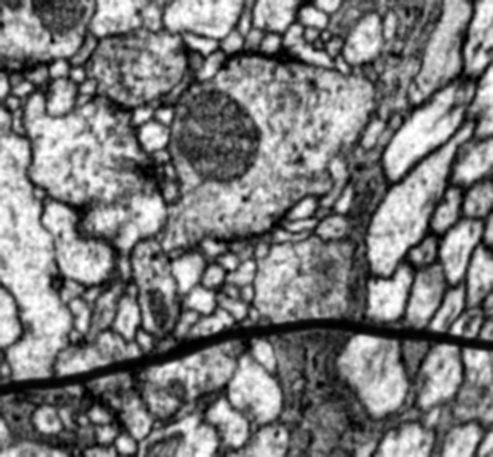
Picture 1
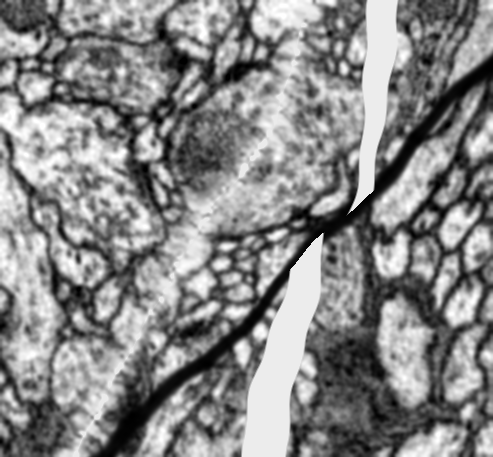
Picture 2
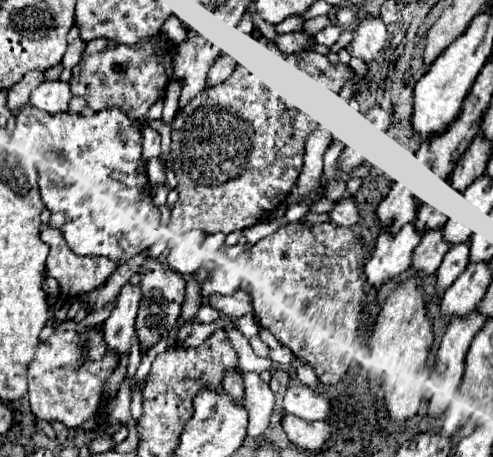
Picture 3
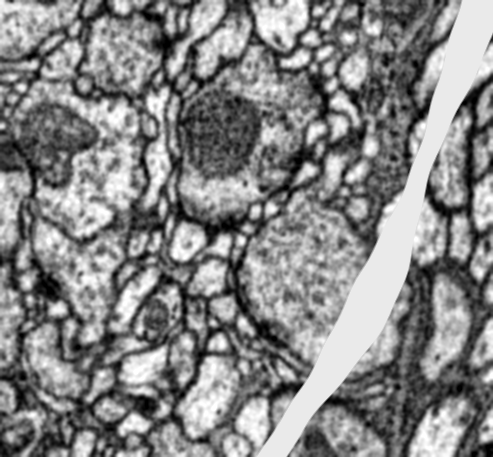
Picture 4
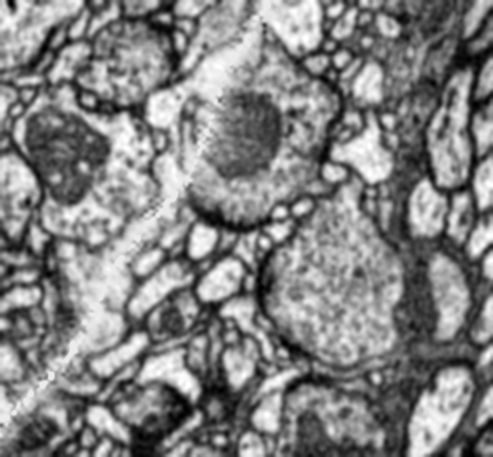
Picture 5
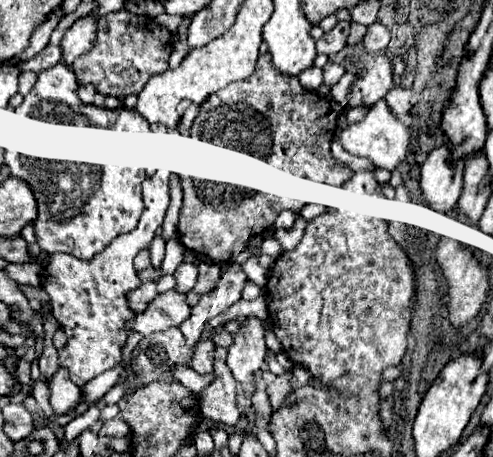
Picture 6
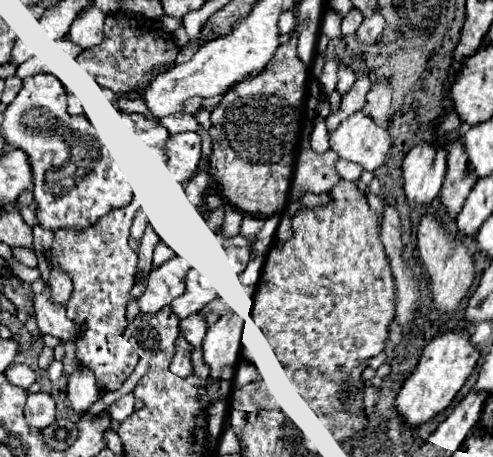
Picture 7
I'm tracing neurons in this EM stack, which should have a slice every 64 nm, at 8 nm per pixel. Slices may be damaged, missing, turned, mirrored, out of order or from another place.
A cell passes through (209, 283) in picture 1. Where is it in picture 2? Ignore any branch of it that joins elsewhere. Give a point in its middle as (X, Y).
(224, 263)

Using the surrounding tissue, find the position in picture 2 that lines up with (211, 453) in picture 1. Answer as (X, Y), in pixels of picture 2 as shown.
(180, 431)

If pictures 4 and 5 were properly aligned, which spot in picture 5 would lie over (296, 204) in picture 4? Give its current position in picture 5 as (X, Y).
(320, 206)

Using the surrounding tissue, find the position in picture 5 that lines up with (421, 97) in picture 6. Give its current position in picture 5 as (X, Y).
(411, 117)

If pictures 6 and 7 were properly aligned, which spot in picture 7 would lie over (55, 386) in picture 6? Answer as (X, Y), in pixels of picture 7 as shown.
(76, 376)

